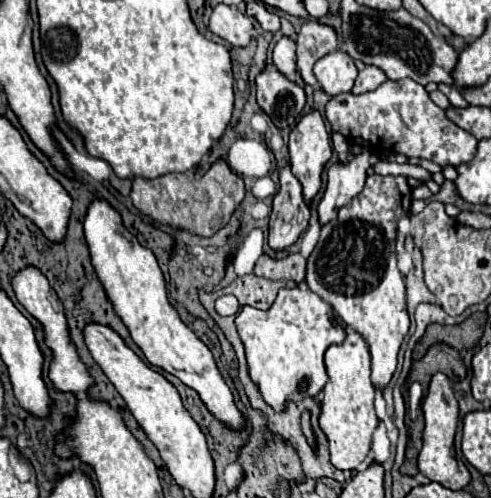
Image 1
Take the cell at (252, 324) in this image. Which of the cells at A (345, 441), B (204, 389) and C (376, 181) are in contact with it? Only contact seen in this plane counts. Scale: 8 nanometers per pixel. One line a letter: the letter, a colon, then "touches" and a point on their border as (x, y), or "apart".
A: touches (325, 352)
B: apart
C: touches (326, 302)

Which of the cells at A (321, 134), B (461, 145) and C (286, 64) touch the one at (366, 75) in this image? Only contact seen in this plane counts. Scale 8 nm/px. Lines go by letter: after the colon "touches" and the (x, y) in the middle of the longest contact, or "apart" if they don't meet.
A: apart
B: touches (368, 91)
C: apart

